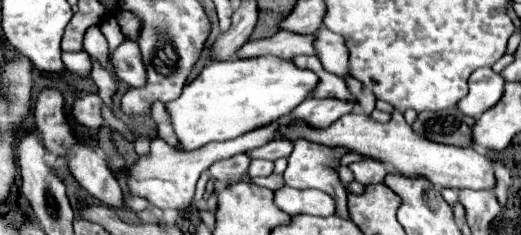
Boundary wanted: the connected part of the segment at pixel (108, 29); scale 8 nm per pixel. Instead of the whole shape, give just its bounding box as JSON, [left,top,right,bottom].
[100,16,124,52]

